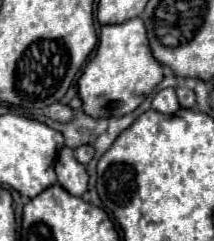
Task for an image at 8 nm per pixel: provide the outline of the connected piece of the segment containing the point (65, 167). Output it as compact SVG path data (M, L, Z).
M64 147L60 151L58 163L56 163L56 175L58 175L58 185L66 189L70 195L82 197L86 187L88 187L88 173L82 163L76 161L74 151Z

